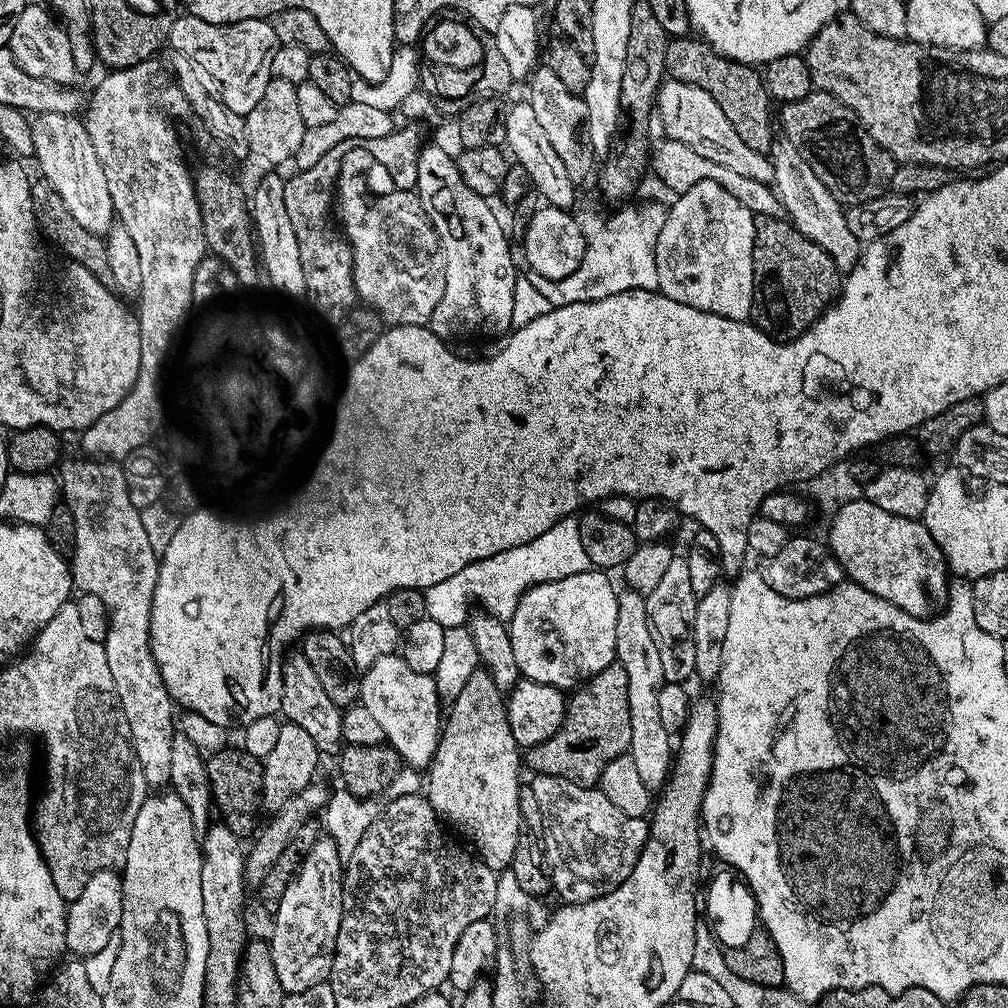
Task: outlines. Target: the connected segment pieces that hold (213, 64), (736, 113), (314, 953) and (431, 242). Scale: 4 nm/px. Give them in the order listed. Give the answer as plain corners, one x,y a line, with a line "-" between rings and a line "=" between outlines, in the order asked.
180,14
173,22
167,43
188,60
193,60
220,87
218,98
234,114
248,116
258,106
272,79
272,63
281,42
267,19
239,20
233,24
215,24
191,14
=
688,36
681,40
669,39
666,46
665,73
673,80
685,80
687,84
711,93
714,102
722,106
722,114
730,118
730,126
734,126
738,138
742,138
742,142
746,142
750,150
771,153
774,143
774,104
769,97
763,75
755,67
740,64
737,60
727,60
709,44
705,44
703,39
695,39
691,40
=
318,838
310,846
310,850
304,853
304,860
300,864
300,869
296,871
296,877
290,882
286,894
282,894
280,905
274,909
276,925
274,926
274,936
270,941
271,952
273,956
274,968
277,970
278,981
281,982
282,990
285,994
289,992
301,992
310,990
310,986
318,986
325,983
332,975
332,956
336,952
336,943
338,942
338,926
342,922
342,894
344,893
344,870
345,861
340,859
338,846
334,844
331,838
=
344,170
338,181
338,212
344,215
343,227
352,245
357,297
365,305
375,308
389,325
427,325
434,314
434,306
442,302
446,290
446,262
440,239
424,212
420,197
412,190
369,194
363,183
355,184
348,170

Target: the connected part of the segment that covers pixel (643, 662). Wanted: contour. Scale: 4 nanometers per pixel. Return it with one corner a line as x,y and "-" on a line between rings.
633,590
621,591
618,595
616,660
626,671
627,678
631,728
628,755
636,763
637,772
640,773
641,781
648,792
656,794
671,775
674,742
672,734
666,730
659,715
658,694
666,683
666,678
662,673
662,658
659,657
656,639
652,637
652,625
648,623
644,602
645,597

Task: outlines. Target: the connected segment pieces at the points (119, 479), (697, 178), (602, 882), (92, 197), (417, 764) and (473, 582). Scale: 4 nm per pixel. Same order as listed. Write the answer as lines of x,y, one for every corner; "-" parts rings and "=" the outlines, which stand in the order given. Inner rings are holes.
84,458
88,460
72,460
64,468
64,473
59,474
58,480
62,485
62,500
68,505
70,514
74,514
74,526
76,527
76,543
70,549
70,569
72,583
81,593
89,592
94,594
94,598
100,599
102,606
106,606
108,611
108,633
104,639
103,646
106,650
106,662
110,666
110,674
114,677
114,690
118,690
118,702
122,706
122,714
126,714
126,722
130,726
130,738
134,746
134,754
138,758
138,762
142,766
142,774
146,774
146,782
149,789
160,790
169,783
170,778
170,744
178,731
178,720
172,716
172,708
174,702
170,698
170,694
166,690
166,686
162,682
162,676
158,670
158,666
154,662
154,654
152,653
152,643
150,642
150,610
152,609
152,599
154,598
154,586
156,579
160,573
160,561
158,555
150,546
149,539
146,538
145,529
142,527
142,518
140,517
141,509
134,507
130,502
130,494
126,494
126,478
124,477
123,467
119,463
113,462
108,458
=
667,138
661,139
661,141
657,148
655,145
651,149
650,172
651,175
656,175
672,191
672,194
685,192
690,190
690,186
703,180
709,180
710,182
718,182
718,186
722,186
727,192
734,194
734,198
738,198
738,202
742,202
742,206
746,206
746,210
750,210
756,216
783,217
785,215
780,197
769,185
758,182
754,178
746,178
742,174
737,174
735,170
730,170
727,166
718,166
718,162
710,162
710,158
702,158
702,154
690,150
690,146
686,146
686,142
=
533,775
530,780
530,786
534,790
534,798
538,798
538,810
542,814
542,822
544,823
544,851
548,857
548,863
552,869
552,887
555,895
561,896
564,904
585,904
594,898
606,895
607,892
617,888
624,879
634,870
634,866
638,862
638,858
642,854
642,850
646,846
650,835
650,824
643,816
631,816
630,814
622,814
622,810
618,810
618,806
610,803
610,798
606,798
606,794
602,794
599,787
593,786
587,788
581,784
570,782
566,778
558,778
557,776
541,776
=
41,112
31,121
31,128
34,159
40,163
39,175
47,180
58,198
62,198
75,223
103,237
114,224
110,186
106,186
104,167
98,154
94,154
94,142
90,142
83,119
=
393,654
378,659
360,681
359,703
370,710
384,731
384,739
412,768
427,769
432,764
442,729
442,697
436,688
435,675
418,674
406,666
403,655
=
550,533
540,534
530,543
500,551
490,558
480,559
463,567
457,574
432,587
424,593
424,610
427,619
437,621
446,628
463,627
470,614
472,604
482,606
489,617
501,622
511,621
514,610
521,598
535,584
545,584
547,581
561,580
571,576
571,572
560,572
560,558
556,560
556,548
546,546

